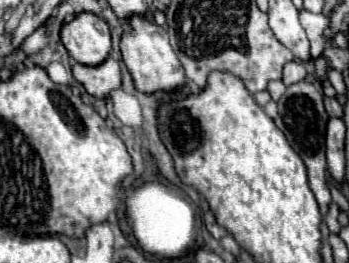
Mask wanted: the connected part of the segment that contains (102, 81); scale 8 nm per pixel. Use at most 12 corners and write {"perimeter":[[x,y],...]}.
{"perimeter":[[112,57],[102,65],[76,63],[72,73],[98,99],[122,85]]}

